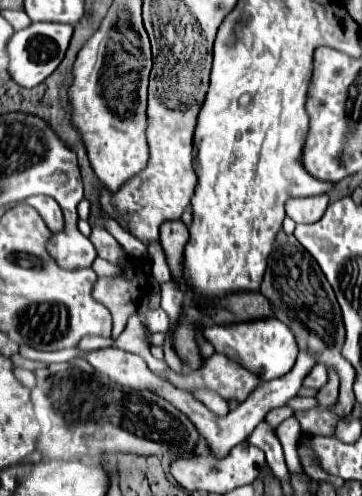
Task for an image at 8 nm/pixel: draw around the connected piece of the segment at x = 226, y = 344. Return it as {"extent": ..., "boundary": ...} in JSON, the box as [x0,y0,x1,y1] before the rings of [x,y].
{"extent":[203,316,297,380],"boundary":[[[275,316],[253,320],[253,322],[237,322],[237,324],[213,324],[203,328],[203,336],[215,346],[215,352],[225,354],[227,358],[235,360],[245,370],[257,374],[261,380],[273,380],[285,376],[297,358],[297,342],[289,328]]]}

